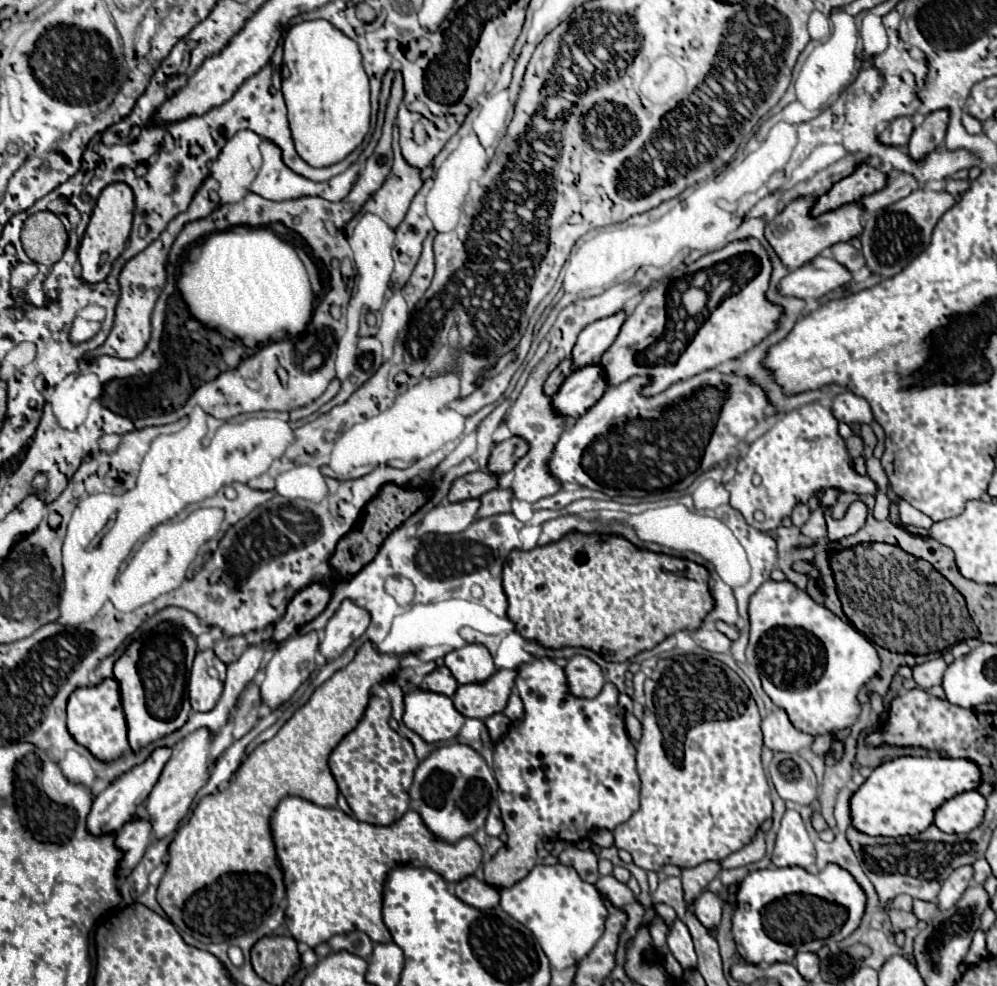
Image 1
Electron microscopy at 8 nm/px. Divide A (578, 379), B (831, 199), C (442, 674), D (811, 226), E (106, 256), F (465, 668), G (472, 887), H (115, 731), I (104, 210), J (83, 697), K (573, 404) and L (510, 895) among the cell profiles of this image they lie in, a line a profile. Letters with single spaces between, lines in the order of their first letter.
A K
B
C
D
E I
F
G
H J
L

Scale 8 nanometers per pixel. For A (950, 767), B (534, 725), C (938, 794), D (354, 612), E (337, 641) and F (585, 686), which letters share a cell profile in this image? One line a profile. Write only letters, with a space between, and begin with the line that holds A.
A C
B
D E
F

